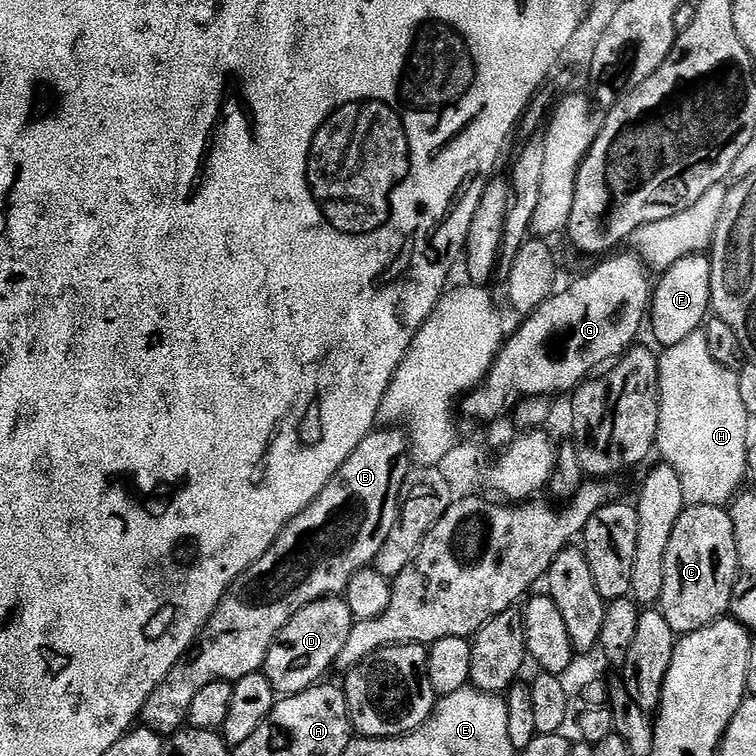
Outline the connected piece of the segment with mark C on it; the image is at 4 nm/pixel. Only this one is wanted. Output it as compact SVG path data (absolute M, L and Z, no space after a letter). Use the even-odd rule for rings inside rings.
M685 507L684 513L670 534L670 547L666 550L666 582L662 582L662 598L658 610L670 622L670 630L677 634L697 632L721 619L732 607L732 592L736 588L736 577L740 575L740 555L734 538L734 522L723 507Z

